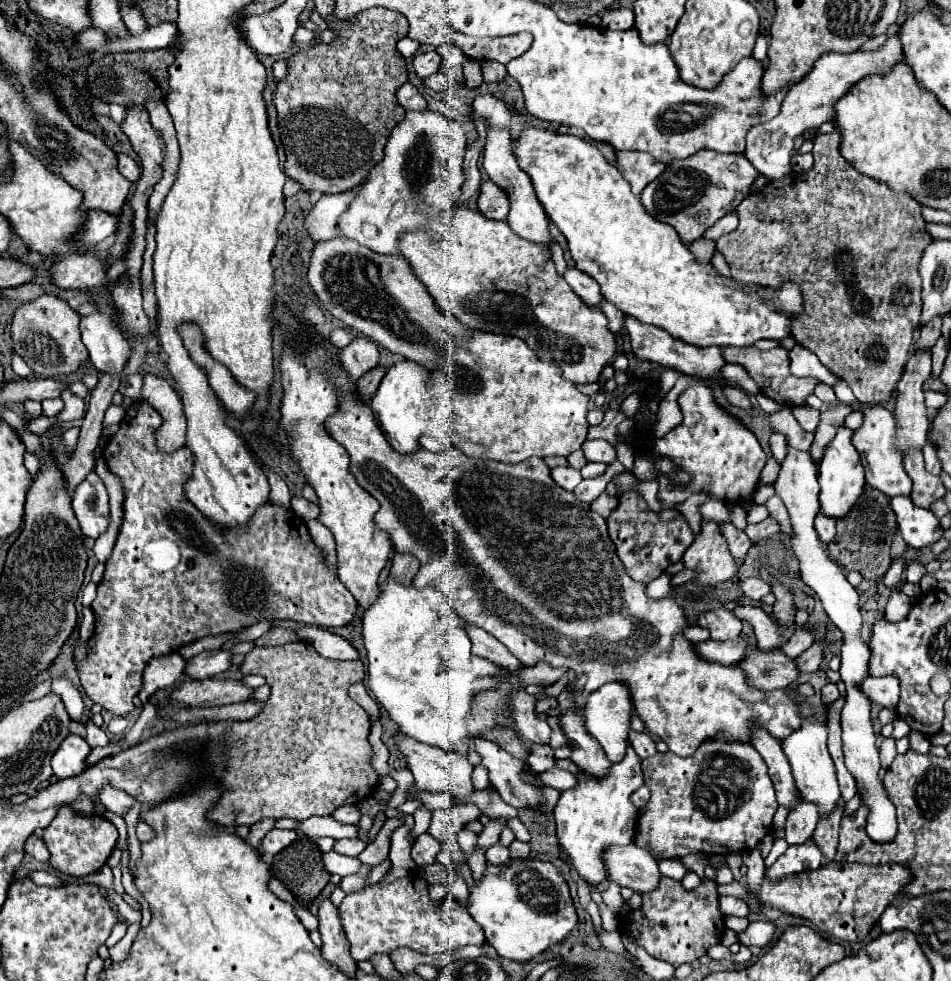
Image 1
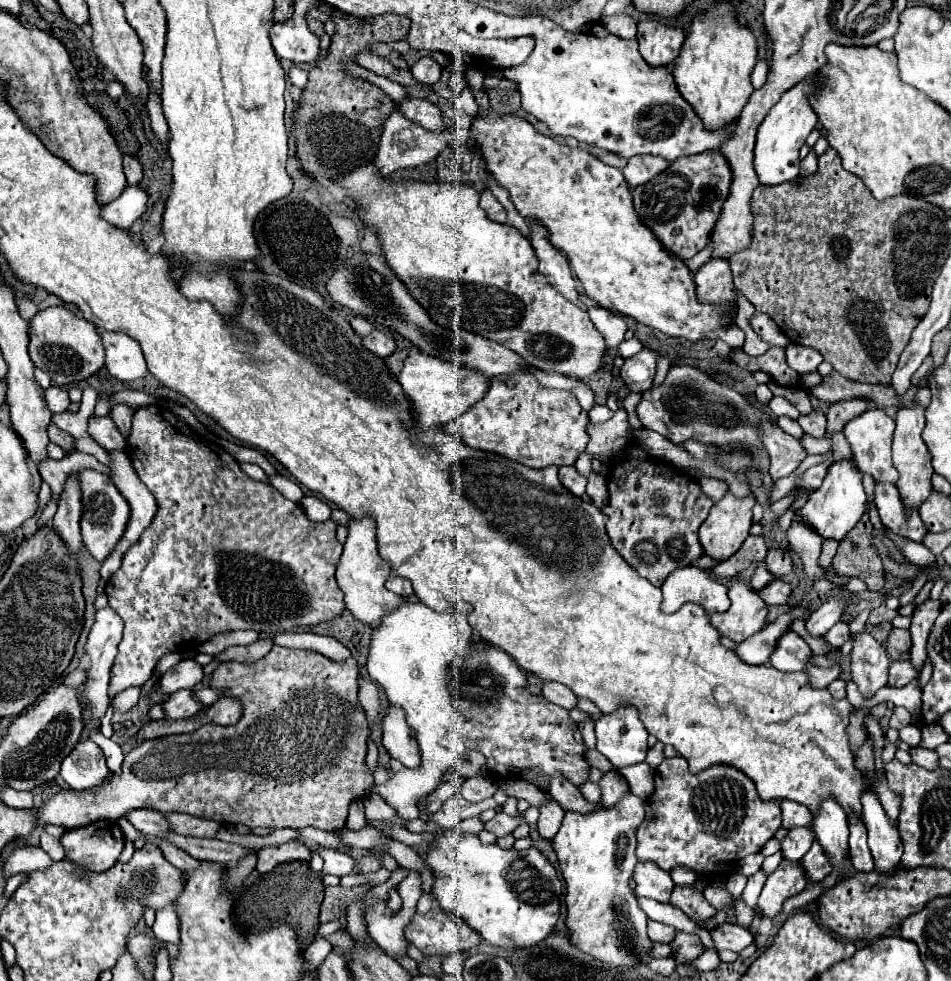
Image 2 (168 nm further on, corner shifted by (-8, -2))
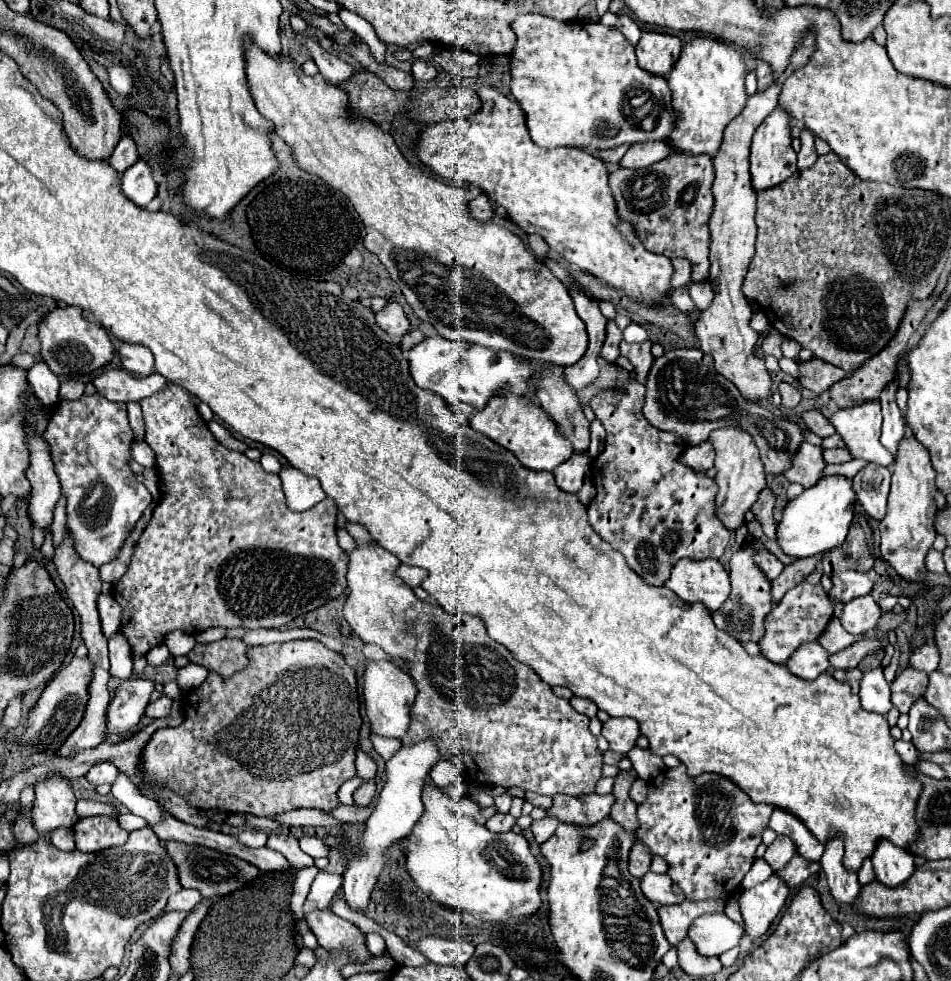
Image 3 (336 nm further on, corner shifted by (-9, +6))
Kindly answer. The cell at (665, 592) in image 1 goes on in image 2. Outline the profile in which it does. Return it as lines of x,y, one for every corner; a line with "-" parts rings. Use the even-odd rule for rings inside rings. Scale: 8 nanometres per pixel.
684,566
672,572
668,580
662,584
662,610
664,612
676,612
682,604
694,602
700,604
708,614
724,612
730,608
728,598
728,586
712,578
700,568

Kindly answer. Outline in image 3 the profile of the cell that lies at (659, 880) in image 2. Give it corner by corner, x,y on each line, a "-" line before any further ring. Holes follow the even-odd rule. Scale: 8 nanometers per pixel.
647,872
641,878
641,888
645,892
645,896
659,904
659,906
667,906
667,904
679,904
685,900
683,890
667,876
667,874
655,874
655,872

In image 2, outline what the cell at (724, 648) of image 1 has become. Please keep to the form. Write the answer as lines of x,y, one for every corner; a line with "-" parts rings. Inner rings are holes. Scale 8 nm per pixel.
800,608
790,610
790,612
782,614
782,616
778,616
772,624
768,624
760,632
752,634
744,642
736,644
734,650
736,650
738,658
748,662
748,664
764,664
764,662
768,662
768,656
770,656
770,652
774,648
774,640
778,640
778,636
788,630
790,620
804,618
804,616
806,616
806,612
800,610

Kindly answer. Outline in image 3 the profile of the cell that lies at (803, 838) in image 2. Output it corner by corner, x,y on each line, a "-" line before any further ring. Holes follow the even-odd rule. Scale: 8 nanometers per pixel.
777,836
777,840
767,846
767,852
763,856
763,860
773,868
773,870
781,870
785,868
785,864
795,856
793,852
793,842
787,840
787,836

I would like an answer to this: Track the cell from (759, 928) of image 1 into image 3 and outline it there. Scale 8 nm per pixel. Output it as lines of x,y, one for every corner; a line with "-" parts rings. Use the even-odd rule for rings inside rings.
703,914
693,920
687,936
693,942
697,954
721,956
739,944
743,932
741,924
733,922
725,914

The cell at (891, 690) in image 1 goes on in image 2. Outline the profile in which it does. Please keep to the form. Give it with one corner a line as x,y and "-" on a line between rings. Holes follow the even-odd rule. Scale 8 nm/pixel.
908,660
890,664
890,684
888,686
904,686
916,678
916,670

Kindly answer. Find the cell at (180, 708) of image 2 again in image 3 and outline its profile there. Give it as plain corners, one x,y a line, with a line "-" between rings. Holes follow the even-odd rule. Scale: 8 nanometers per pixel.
161,696
159,700
153,700
147,704
145,708
145,716
149,718
163,718
169,714
169,708
171,708
171,700
167,696

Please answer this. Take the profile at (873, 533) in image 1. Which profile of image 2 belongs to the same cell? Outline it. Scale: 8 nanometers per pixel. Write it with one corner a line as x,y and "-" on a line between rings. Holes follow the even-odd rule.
866,512
856,528
840,542
832,568
840,576
856,576
866,582
868,590
880,592
884,588
884,566
878,550
872,546
872,530
874,526

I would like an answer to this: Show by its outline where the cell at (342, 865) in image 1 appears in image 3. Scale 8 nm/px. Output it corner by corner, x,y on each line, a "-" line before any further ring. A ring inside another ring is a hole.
300,838
300,848
303,848
311,858
325,858
329,854
329,848
325,848
325,844
321,844
321,840
317,838

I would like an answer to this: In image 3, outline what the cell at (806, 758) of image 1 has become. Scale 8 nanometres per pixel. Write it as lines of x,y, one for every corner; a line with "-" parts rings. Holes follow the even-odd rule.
833,838
829,840
829,844
825,846
825,854
821,858
821,868
827,874
827,884
829,884
829,892
835,898
837,904
847,906
849,910
857,910
855,908
855,900
859,896
859,882
857,882
857,874
853,872
845,872
843,864
841,864
841,856
843,856
843,844
841,838

